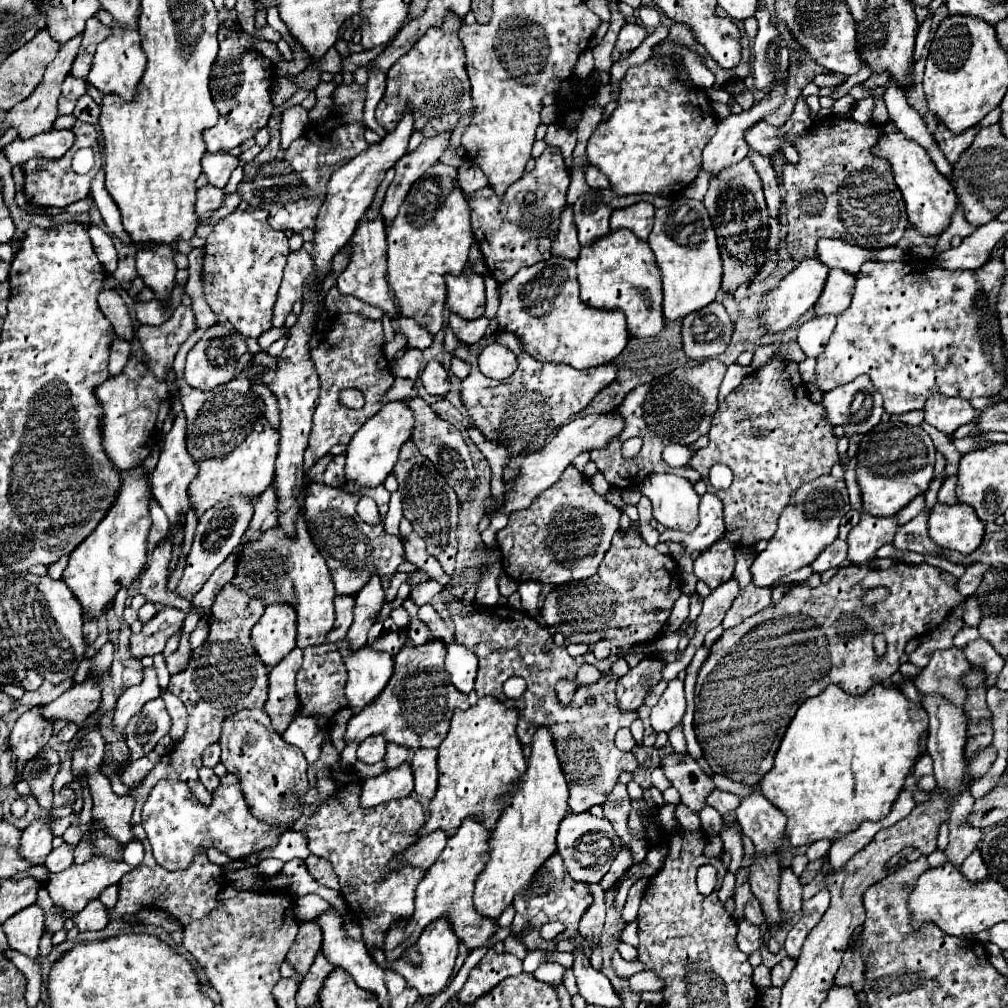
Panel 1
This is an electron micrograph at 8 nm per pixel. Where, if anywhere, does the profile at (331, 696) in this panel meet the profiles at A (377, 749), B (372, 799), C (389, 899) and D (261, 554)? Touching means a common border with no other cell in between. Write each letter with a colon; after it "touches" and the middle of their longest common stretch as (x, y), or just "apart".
A: apart
B: apart
C: touches (315, 713)
D: touches (313, 645)

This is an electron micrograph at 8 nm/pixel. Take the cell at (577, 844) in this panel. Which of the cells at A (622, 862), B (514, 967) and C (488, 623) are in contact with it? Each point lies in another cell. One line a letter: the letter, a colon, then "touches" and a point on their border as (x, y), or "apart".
A: touches (611, 864)
B: apart
C: touches (579, 813)

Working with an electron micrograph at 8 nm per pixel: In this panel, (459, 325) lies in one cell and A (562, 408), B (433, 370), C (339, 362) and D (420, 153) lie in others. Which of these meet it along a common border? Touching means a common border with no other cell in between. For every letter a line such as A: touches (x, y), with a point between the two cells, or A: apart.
A: touches (474, 343)
B: apart
C: apart
D: apart

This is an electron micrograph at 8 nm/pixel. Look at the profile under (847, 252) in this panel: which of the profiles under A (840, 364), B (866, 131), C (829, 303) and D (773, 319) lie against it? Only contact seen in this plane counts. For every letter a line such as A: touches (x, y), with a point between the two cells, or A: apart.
A: touches (880, 261)
B: touches (850, 243)
C: touches (843, 269)
D: touches (823, 262)

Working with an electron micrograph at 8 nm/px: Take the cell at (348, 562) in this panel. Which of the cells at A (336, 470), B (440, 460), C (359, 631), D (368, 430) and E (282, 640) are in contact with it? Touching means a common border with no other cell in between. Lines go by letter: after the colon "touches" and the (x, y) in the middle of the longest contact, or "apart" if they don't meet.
A: touches (331, 486)
B: apart
C: touches (369, 578)
D: touches (359, 490)
E: apart

